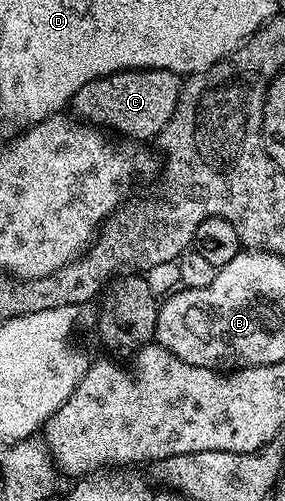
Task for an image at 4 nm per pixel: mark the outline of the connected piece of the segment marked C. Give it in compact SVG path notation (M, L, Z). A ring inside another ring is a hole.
M133 68L88 82L74 95L72 112L77 119L103 130L113 130L119 137L135 142L153 141L172 118L181 93L182 81L170 76L170 70Z

